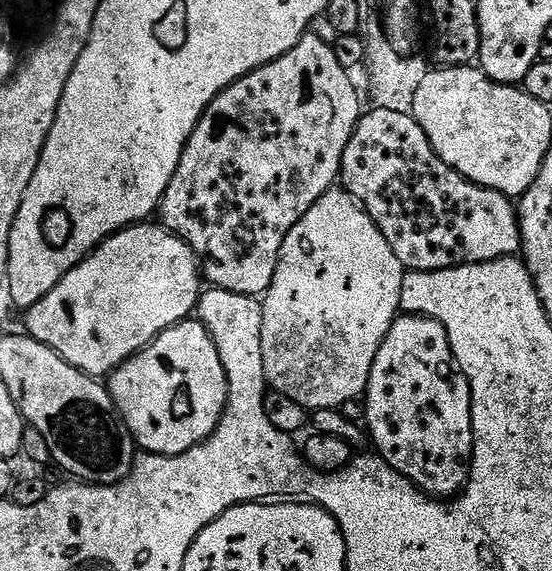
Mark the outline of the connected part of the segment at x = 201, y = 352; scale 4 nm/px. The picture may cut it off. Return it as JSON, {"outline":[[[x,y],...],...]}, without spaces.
{"outline":[[[191,317],[160,333],[154,342],[124,361],[108,377],[108,390],[116,409],[122,414],[126,428],[143,452],[152,455],[179,455],[203,443],[220,425],[228,401],[228,377],[216,353],[216,341],[206,326]]]}

